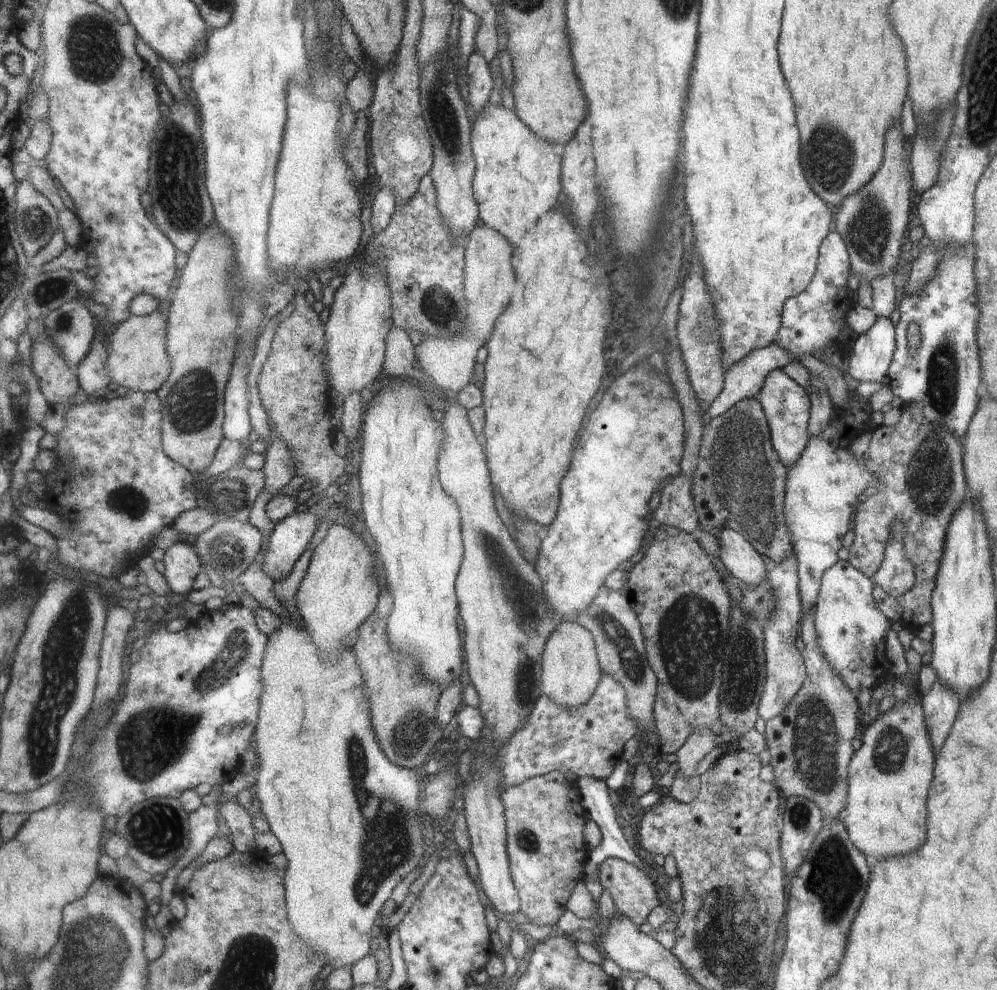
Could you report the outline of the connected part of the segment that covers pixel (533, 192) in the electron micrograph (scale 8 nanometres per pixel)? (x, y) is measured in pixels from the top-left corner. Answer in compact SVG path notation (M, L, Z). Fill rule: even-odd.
M491 103L476 116L472 152L476 166L474 196L479 205L480 221L504 236L510 246L516 246L536 224L538 216L556 204L560 196L562 160L554 152L554 144L528 129L514 107L508 109Z

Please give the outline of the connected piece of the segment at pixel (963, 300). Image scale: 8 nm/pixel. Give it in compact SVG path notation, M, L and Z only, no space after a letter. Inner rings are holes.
M970 244L960 252L948 250L944 258L940 274L920 296L904 295L899 303L900 319L895 324L895 351L886 374L886 384L894 395L899 396L905 403L920 403L923 415L933 423L941 424L951 430L960 440L967 434L967 428L974 412L978 411L978 386L980 386L980 358L978 358L977 320L976 308L976 279L974 276L973 246ZM912 323L918 324L922 336L921 347L912 350L910 341L907 340L907 328Z

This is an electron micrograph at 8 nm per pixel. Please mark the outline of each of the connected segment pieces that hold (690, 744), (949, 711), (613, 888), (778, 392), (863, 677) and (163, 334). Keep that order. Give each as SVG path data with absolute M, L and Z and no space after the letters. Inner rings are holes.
M708 728L692 732L687 743L676 752L679 771L686 777L694 776L697 763L712 752L715 746L714 734Z
M936 682L932 688L922 695L924 717L927 729L930 731L931 745L936 748L936 754L942 751L947 742L948 734L958 718L961 698L948 686Z
M617 857L608 858L600 864L600 883L614 899L616 916L626 916L636 926L648 924L648 920L652 920L652 912L666 904L647 873Z
M777 369L766 376L758 398L760 398L759 404L763 406L767 421L770 422L771 440L774 442L779 460L788 469L790 466L794 468L803 458L804 451L807 450L811 440L809 431L812 408L811 394L785 374L782 369Z
M840 560L823 576L822 590L819 592L819 600L813 611L815 632L819 636L819 646L824 657L856 696L863 688L874 690L876 686L885 684L885 681L893 675L892 648L888 648L888 632L897 630L897 627L879 608L879 602L875 601L875 586L872 576L860 572L848 561Z
M155 312L147 316L131 316L131 319L115 327L110 336L110 358L108 358L108 370L112 380L119 386L128 388L129 392L156 392L164 386L166 380L171 379L174 371L172 354L168 350L168 312Z

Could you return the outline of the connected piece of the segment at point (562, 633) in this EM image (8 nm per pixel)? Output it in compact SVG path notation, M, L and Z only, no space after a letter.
M564 621L547 640L543 651L542 696L562 708L580 708L588 703L599 688L600 666L596 658L595 638L590 630L576 621Z

